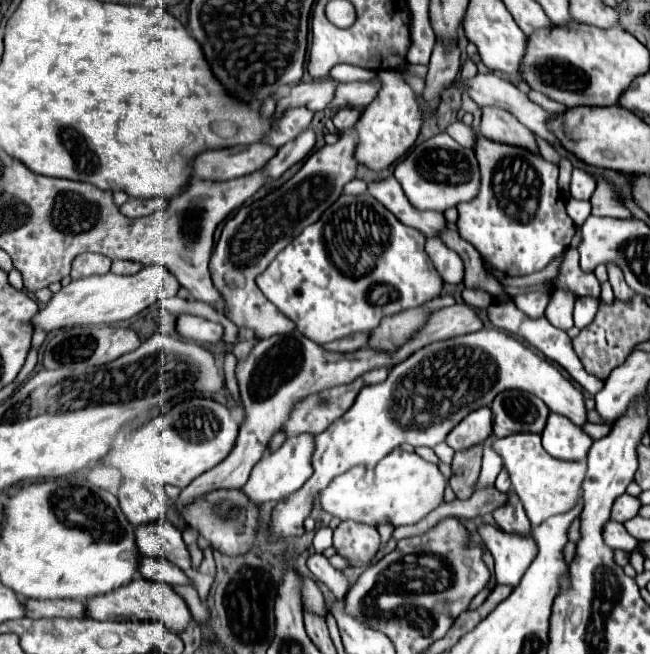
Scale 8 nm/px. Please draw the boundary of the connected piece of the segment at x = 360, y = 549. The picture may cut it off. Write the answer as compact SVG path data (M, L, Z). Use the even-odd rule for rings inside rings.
M345 520L335 528L333 546L337 554L351 560L351 566L367 566L379 552L379 532L371 524Z

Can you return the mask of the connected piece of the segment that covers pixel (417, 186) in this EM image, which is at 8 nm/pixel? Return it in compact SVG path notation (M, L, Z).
M437 134L415 144L395 166L395 178L405 190L409 202L419 210L445 212L459 202L469 202L479 192L479 166L473 150L465 150L451 136Z

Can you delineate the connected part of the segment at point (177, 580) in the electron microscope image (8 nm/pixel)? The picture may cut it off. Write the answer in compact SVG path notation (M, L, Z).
M163 558L141 560L139 572L147 580L167 582L167 584L173 584L173 586L193 586L193 582L185 576L185 572L181 568L177 568L175 564L171 564L169 560L163 560Z

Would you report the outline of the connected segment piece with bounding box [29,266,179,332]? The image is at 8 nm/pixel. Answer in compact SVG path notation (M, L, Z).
M147 266L133 276L117 276L109 272L103 276L71 280L71 284L63 286L57 294L53 294L53 298L33 316L33 320L29 320L29 324L33 330L43 332L73 326L89 326L89 324L115 324L139 314L141 310L159 300L175 296L177 290L179 282L163 266Z

